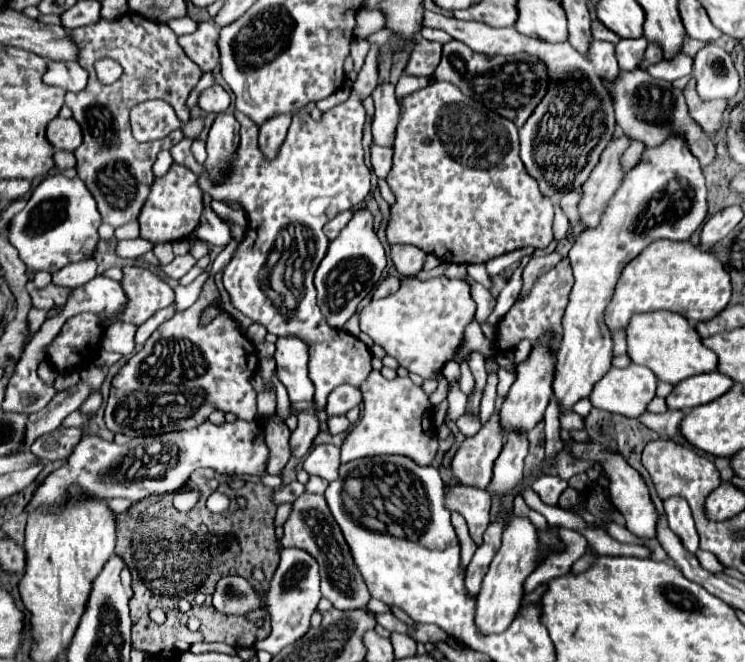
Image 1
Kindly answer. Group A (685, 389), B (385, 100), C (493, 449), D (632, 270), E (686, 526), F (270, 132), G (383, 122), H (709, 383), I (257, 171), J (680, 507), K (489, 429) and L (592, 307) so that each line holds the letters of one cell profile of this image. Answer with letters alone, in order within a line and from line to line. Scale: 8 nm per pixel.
A H
B G
C K
D
E J
F
I
L

